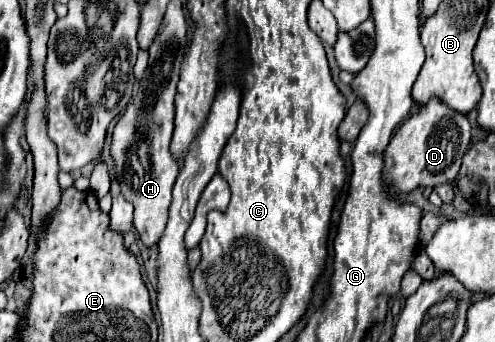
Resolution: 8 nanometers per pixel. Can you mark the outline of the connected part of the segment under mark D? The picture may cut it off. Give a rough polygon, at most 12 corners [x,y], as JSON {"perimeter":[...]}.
{"perimeter":[[418,106],[386,148],[396,192],[452,182],[470,146],[468,114]]}

